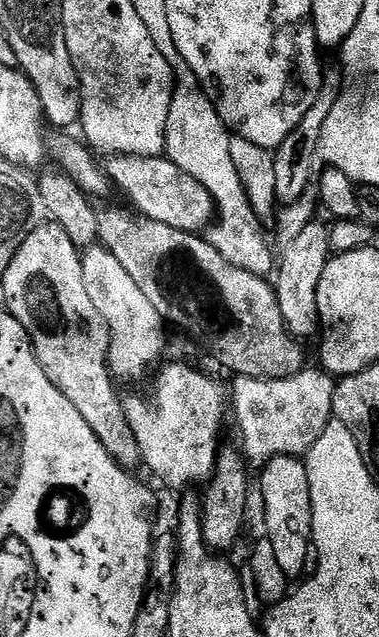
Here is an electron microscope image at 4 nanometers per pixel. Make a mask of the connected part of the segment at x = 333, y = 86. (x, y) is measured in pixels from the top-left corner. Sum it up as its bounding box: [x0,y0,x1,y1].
[273,68,342,206]

